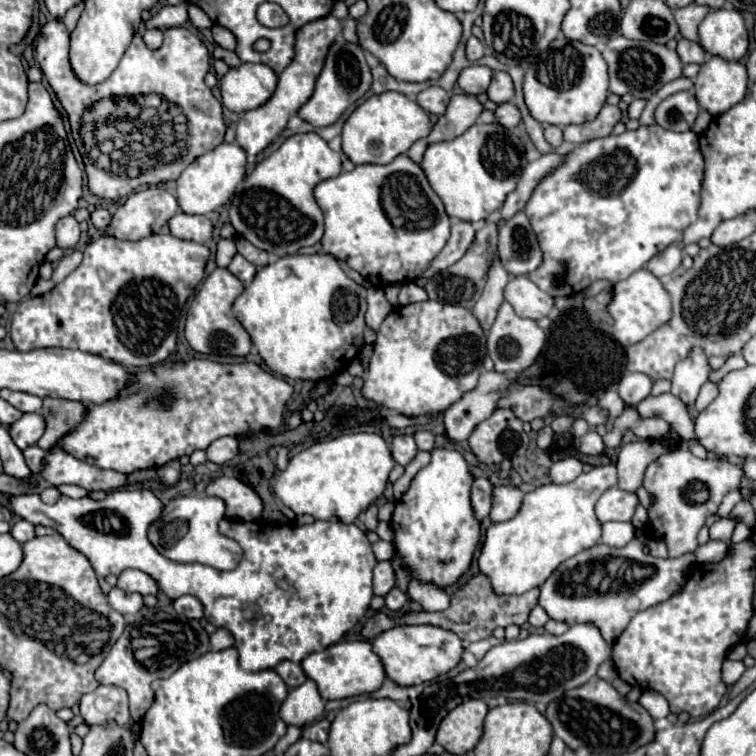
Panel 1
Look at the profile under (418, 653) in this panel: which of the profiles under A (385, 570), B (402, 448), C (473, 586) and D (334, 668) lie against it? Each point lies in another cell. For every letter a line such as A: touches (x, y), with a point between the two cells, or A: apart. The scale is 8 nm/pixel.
A: apart
B: apart
C: touches (436, 626)
D: touches (379, 658)

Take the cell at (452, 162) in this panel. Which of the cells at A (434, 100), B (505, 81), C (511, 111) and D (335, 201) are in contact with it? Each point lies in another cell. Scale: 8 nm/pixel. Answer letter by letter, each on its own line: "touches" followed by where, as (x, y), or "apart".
A: apart
B: apart
C: touches (502, 126)
D: touches (435, 191)

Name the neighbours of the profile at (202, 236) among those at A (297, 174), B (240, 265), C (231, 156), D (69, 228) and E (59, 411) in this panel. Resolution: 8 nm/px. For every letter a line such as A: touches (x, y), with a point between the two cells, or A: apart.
A: apart
B: apart
C: touches (194, 214)
D: apart
E: apart

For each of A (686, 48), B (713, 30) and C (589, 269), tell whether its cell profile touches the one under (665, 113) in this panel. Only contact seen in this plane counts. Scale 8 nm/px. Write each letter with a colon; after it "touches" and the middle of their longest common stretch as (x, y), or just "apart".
A: apart
B: apart
C: touches (672, 130)

